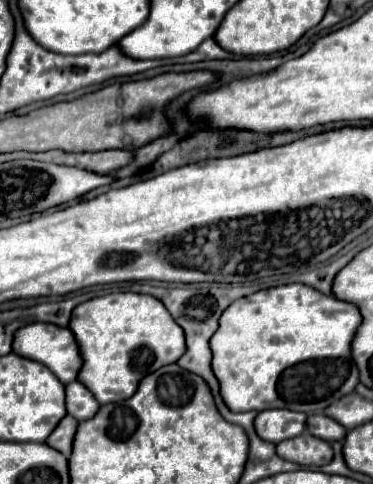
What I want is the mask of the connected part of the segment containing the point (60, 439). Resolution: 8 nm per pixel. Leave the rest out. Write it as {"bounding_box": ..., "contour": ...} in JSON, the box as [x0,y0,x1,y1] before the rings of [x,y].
{"bounding_box":[45,415,77,455],"contour":[[[65,415],[65,419],[61,419],[61,423],[53,429],[53,433],[49,435],[49,441],[45,441],[45,443],[49,443],[49,447],[61,451],[63,455],[69,455],[75,431],[77,431],[77,419]]]}

